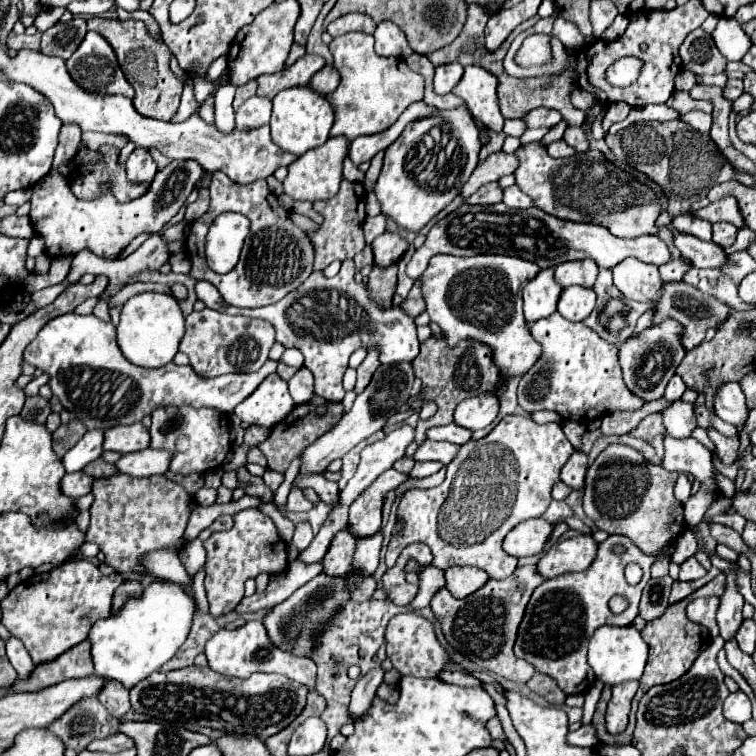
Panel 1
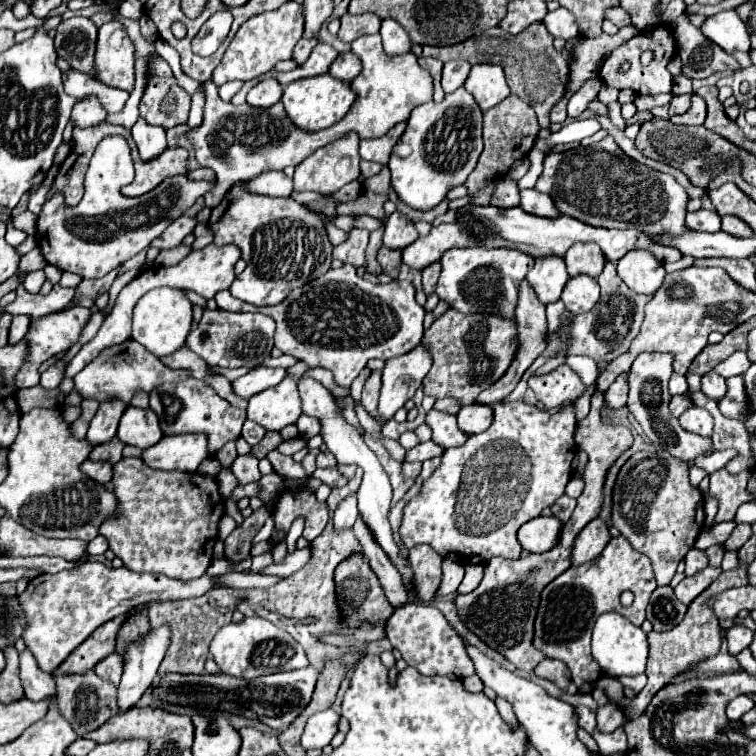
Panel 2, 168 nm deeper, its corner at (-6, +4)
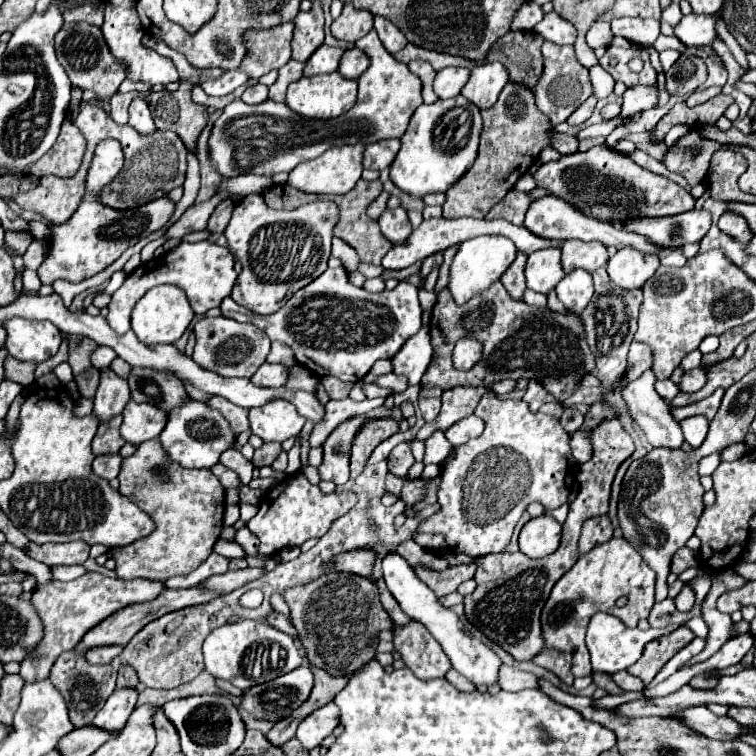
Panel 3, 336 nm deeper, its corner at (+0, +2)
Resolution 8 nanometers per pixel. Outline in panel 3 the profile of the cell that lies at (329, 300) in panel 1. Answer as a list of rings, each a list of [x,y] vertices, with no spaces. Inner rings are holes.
[[[344,267],[326,269],[318,279],[294,293],[278,313],[268,317],[246,311],[232,297],[226,297],[220,309],[228,319],[254,323],[268,333],[270,341],[286,343],[294,351],[296,361],[316,377],[334,375],[348,383],[358,383],[378,359],[392,359],[406,339],[422,327],[416,285],[402,281],[394,291],[368,293],[364,287],[350,283]]]

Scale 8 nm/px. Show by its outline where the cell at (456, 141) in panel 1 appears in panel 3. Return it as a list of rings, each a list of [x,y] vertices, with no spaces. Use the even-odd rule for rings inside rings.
[[[466,97],[438,99],[432,105],[420,105],[402,135],[402,147],[390,165],[390,179],[396,187],[412,197],[424,197],[426,193],[444,193],[454,181],[458,181],[474,163],[478,155],[478,139],[482,131],[480,109]]]

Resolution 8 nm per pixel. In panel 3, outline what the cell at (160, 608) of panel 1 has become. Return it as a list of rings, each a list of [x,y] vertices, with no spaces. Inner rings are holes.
[[[116,689],[108,697],[106,705],[98,711],[92,725],[98,729],[104,729],[108,733],[120,733],[130,717],[130,713],[136,707],[136,699],[138,699],[136,689]]]

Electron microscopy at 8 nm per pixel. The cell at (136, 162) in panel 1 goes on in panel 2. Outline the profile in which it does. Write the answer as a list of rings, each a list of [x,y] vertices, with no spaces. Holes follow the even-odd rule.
[[[142,117],[132,127],[132,137],[134,137],[134,143],[138,147],[138,153],[140,153],[142,161],[156,159],[168,147],[166,145],[166,131],[164,131],[164,127],[148,125]]]

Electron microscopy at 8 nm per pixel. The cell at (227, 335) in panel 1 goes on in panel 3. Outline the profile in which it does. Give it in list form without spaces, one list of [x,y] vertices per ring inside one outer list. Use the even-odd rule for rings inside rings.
[[[202,317],[194,325],[194,335],[196,335],[196,347],[194,347],[194,361],[212,371],[218,373],[226,379],[230,377],[246,377],[250,379],[256,369],[266,361],[266,355],[270,351],[270,339],[266,333],[262,333],[256,325],[252,323],[238,323],[234,319],[226,317]]]

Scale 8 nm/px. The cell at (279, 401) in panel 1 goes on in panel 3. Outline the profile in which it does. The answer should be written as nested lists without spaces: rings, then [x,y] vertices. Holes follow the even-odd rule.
[[[282,399],[250,409],[250,427],[264,443],[282,443],[290,437],[296,437],[304,423],[306,419],[298,415],[294,405]]]

